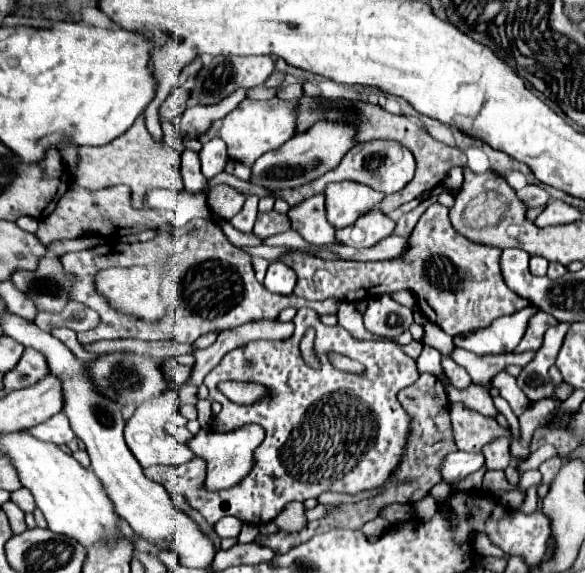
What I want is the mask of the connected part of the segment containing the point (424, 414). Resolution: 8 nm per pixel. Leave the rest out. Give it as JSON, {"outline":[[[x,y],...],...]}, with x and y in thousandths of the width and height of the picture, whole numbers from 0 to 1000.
{"outline":[[[718,653],[718,660],[708,670],[701,670],[697,677],[680,684],[680,698],[684,698],[687,712],[704,729],[704,750],[697,757],[697,771],[694,771],[691,799],[684,803],[684,813],[650,848],[650,859],[639,869],[626,869],[626,873],[609,876],[609,880],[578,880],[578,883],[571,883],[571,890],[561,894],[561,901],[537,908],[537,911],[526,911],[513,928],[475,925],[468,932],[441,932],[434,946],[444,953],[465,956],[472,967],[485,967],[485,963],[513,953],[516,946],[530,942],[533,935],[561,928],[561,925],[578,921],[578,918],[612,925],[629,908],[646,904],[650,894],[667,880],[708,880],[708,876],[721,873],[725,866],[732,866],[735,852],[752,841],[752,799],[759,799],[759,792],[783,785],[776,775],[776,764],[773,764],[773,743],[769,743],[769,729],[766,729],[766,695],[759,684],[759,670],[752,667],[752,695],[749,695],[745,670],[749,670],[745,656]]]}

